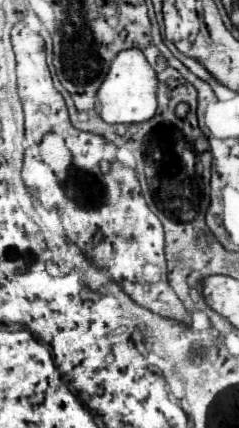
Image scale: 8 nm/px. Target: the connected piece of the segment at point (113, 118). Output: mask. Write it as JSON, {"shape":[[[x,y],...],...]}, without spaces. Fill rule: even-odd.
{"shape":[[[131,48],[117,54],[101,88],[97,90],[99,114],[107,124],[135,124],[149,120],[157,110],[157,76],[141,50]]]}

